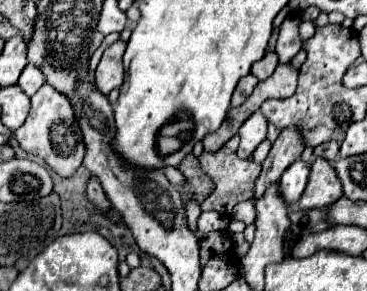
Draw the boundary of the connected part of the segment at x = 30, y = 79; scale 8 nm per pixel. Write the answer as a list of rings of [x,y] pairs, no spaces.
[[[27,65],[27,67],[23,69],[19,81],[17,81],[17,85],[19,85],[19,87],[21,87],[29,97],[35,95],[43,83],[45,83],[43,73],[41,73],[35,65]]]

